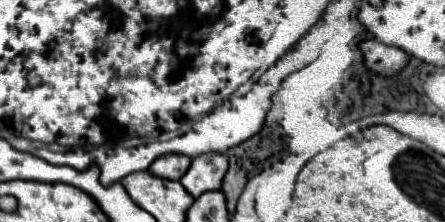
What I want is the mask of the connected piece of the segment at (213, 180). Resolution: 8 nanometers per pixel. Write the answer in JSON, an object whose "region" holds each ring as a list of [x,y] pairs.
{"region":[[[224,152],[200,154],[200,156],[192,158],[192,166],[180,178],[180,182],[182,182],[182,186],[186,186],[186,190],[194,198],[198,198],[206,190],[222,188],[222,180],[224,180],[228,166],[230,166],[230,162]]]}

